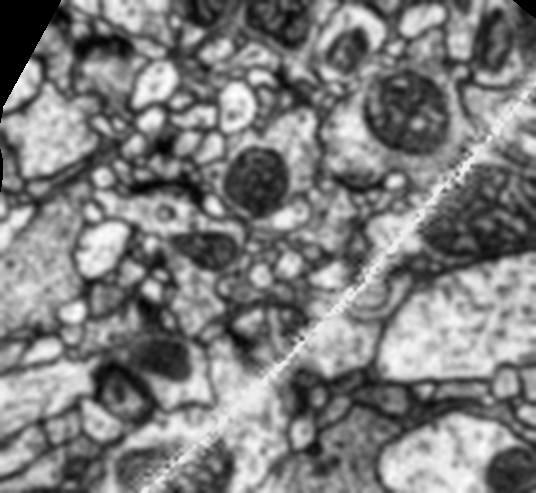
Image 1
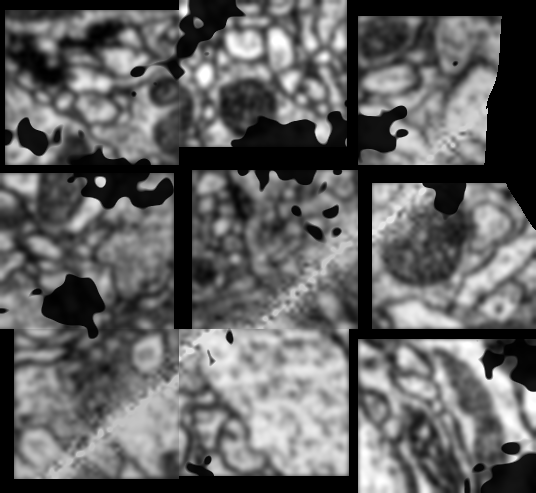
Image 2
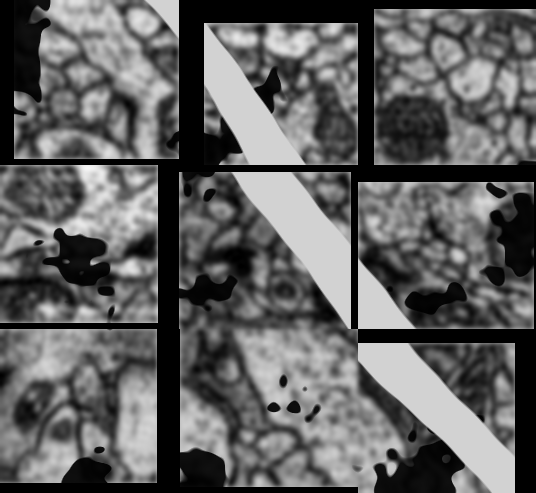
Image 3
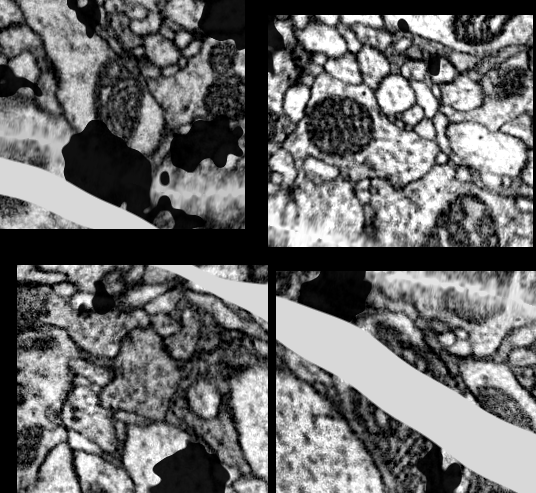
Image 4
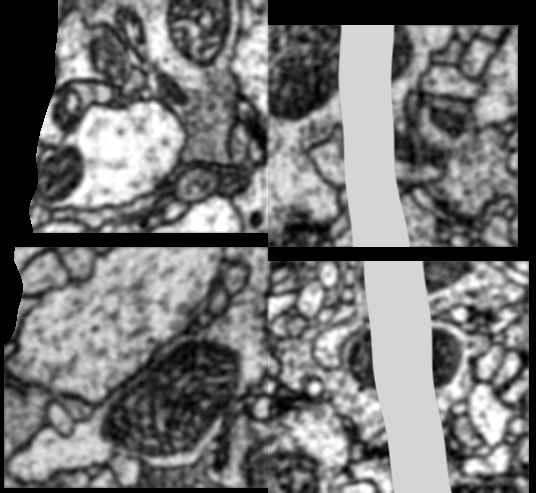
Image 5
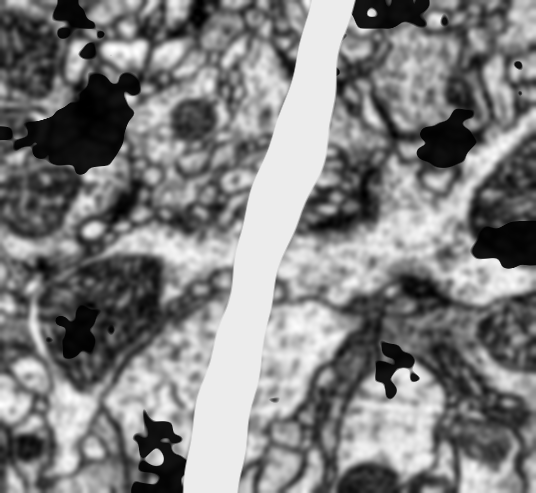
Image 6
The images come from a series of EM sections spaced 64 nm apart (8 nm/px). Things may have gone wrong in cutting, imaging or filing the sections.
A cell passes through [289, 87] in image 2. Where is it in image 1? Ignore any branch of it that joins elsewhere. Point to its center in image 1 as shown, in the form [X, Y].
[239, 104]

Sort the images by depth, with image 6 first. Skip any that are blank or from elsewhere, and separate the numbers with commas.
6, 5, 1, 3, 4, 2

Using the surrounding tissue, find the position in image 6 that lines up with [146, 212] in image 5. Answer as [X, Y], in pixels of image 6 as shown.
[327, 401]

